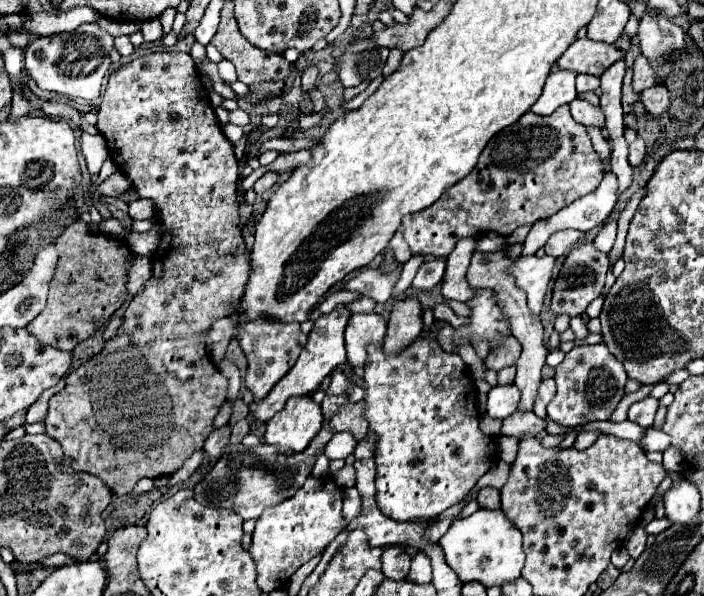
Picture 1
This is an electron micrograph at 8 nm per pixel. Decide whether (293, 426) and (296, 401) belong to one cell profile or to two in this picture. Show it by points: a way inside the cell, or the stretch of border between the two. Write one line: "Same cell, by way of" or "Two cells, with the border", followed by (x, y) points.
Same cell, by way of (291, 404)

